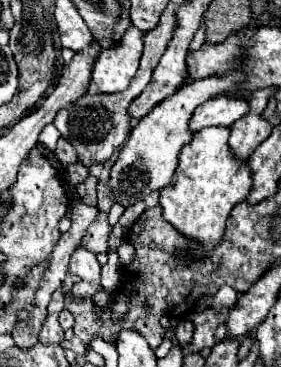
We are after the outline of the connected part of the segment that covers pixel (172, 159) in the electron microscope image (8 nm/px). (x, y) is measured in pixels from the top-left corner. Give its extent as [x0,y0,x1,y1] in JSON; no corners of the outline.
[110,71,246,207]

